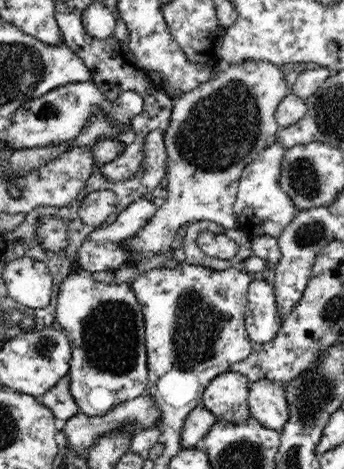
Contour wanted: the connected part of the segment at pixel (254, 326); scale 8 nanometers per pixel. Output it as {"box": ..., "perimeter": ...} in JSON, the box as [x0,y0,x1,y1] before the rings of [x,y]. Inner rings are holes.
{"box":[246,280,282,343],"perimeter":[[[253,280],[247,292],[246,328],[252,343],[270,342],[282,326],[277,312],[273,285],[267,280]]]}

